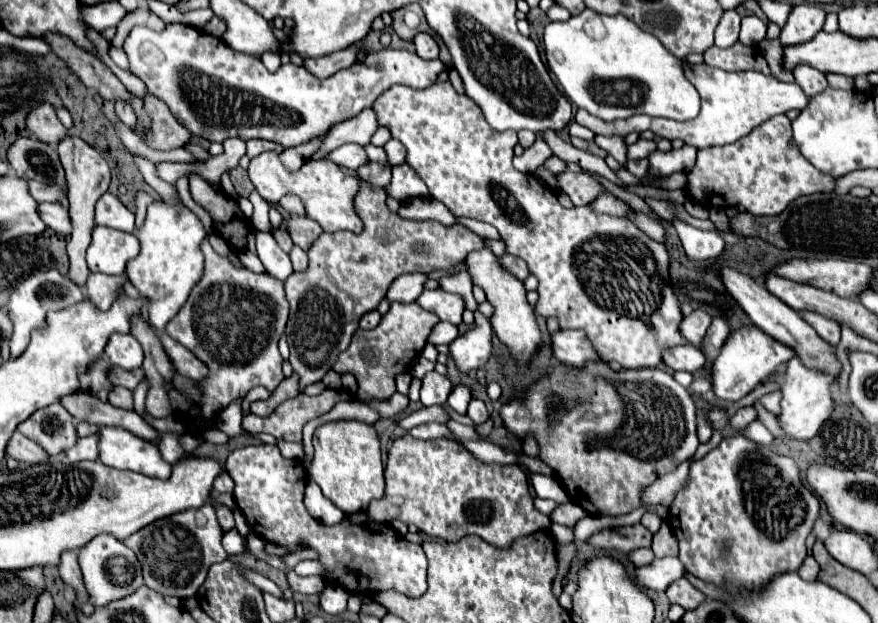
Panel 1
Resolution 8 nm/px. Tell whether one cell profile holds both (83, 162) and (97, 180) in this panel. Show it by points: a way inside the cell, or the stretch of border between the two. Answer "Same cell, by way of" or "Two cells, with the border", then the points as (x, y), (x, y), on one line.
Same cell, by way of (86, 174)

